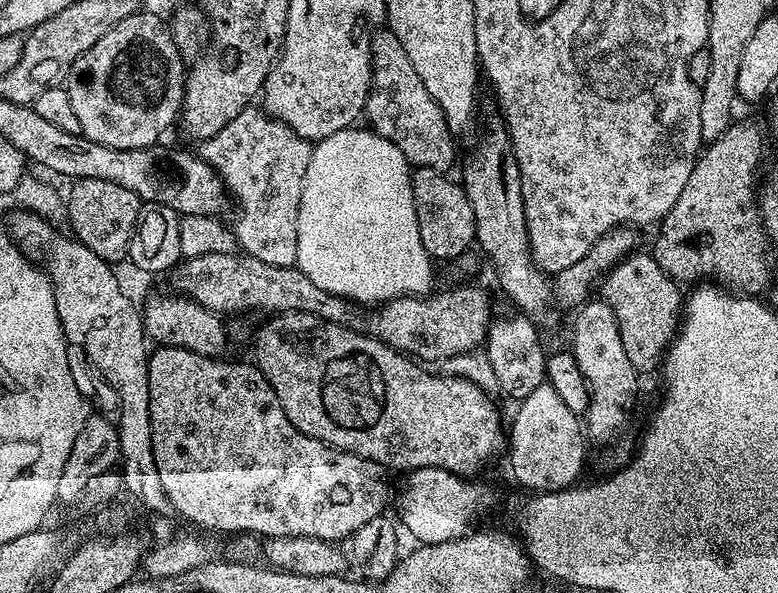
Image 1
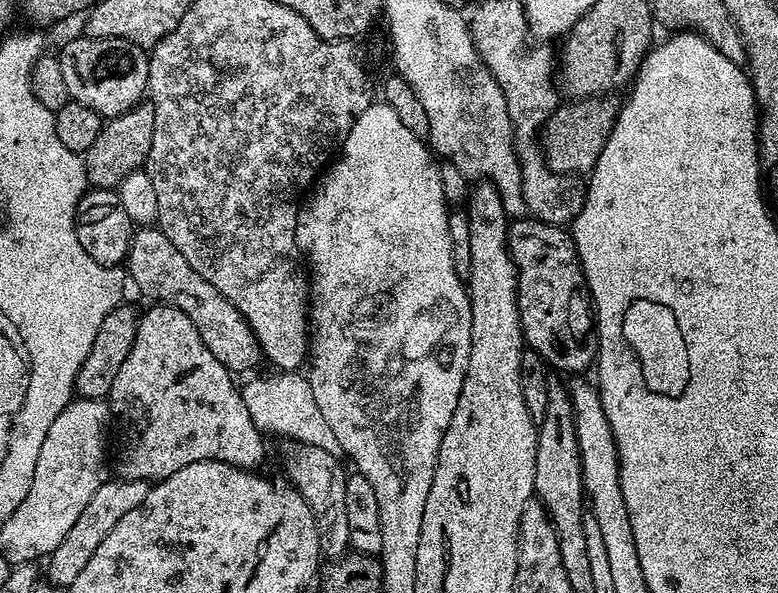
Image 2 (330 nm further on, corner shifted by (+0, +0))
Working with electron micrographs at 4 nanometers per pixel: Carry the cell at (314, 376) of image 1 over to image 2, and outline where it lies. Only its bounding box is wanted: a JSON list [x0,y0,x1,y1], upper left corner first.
[126,226,261,374]

